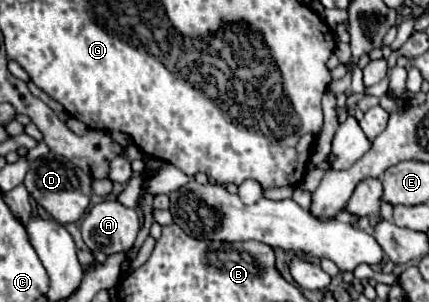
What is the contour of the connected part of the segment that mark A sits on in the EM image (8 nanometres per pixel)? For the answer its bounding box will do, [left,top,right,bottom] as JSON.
[81,200,137,256]

